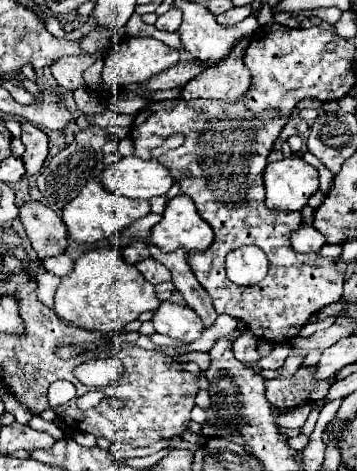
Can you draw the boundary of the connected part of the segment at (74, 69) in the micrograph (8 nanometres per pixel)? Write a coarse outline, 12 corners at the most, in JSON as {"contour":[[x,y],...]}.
{"contour":[[65,57],[51,65],[63,91],[83,87],[83,71],[93,57]]}

